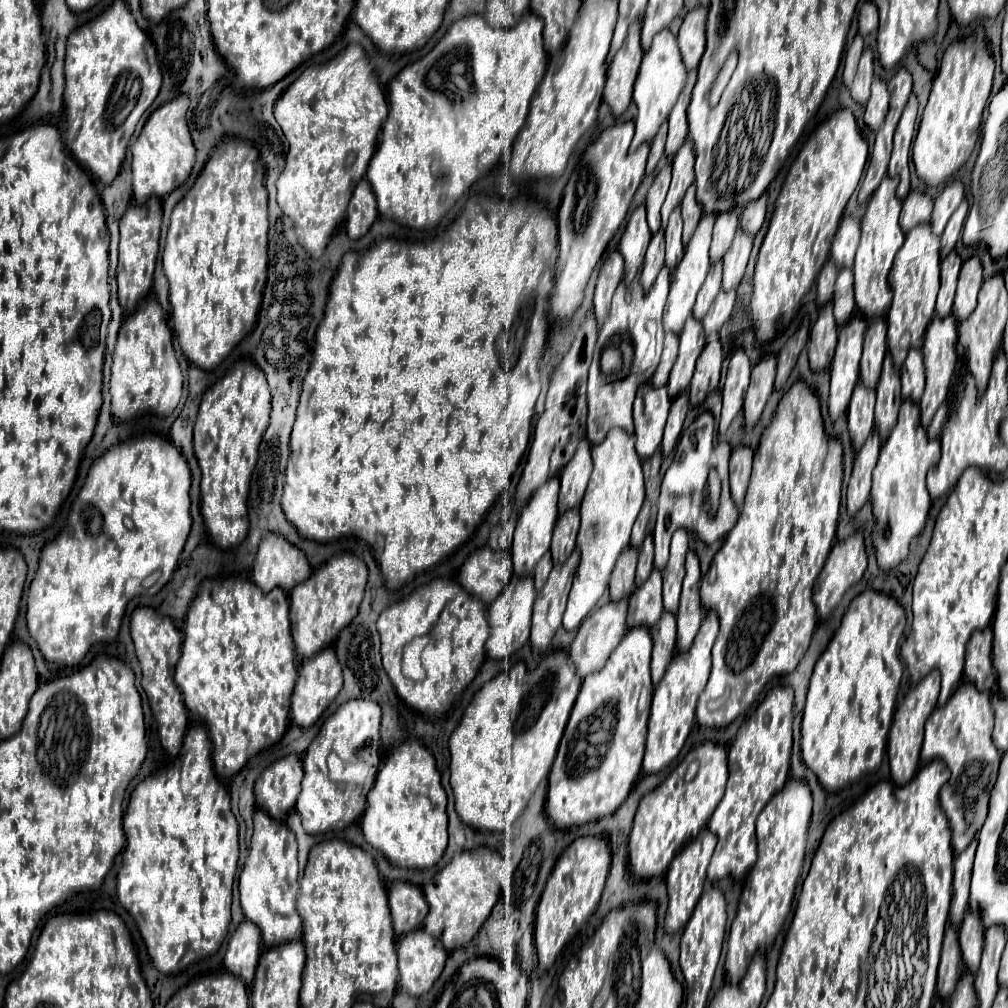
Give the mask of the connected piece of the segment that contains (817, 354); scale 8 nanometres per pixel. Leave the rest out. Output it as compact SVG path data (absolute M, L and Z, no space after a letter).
M827 304L815 322L807 344L813 372L825 370L831 364L831 358L835 354L835 344L837 344L837 326L835 326L831 304Z

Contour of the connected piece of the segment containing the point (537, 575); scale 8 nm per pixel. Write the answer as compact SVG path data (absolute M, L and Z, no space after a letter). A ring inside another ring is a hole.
M547 552L547 554L541 558L541 562L537 564L535 572L533 572L533 578L535 578L535 588L537 588L537 590L541 590L541 588L543 588L543 584L547 582L547 576L549 576L551 568L553 568L553 562L551 562L551 554Z

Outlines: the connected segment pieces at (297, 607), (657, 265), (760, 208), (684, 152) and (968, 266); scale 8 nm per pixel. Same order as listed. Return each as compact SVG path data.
M343 552L323 564L307 582L291 590L291 634L295 640L295 652L303 658L313 658L323 646L329 646L339 636L339 630L347 626L363 600L367 582L367 566L355 554Z
M659 230L651 238L651 244L649 244L647 254L645 254L645 264L641 270L641 286L643 286L645 294L653 286L659 270L663 268L663 264L665 264L663 258L665 258L665 240L663 240L663 230Z
M763 194L759 200L745 206L739 228L745 230L751 238L755 238L755 234L759 232L759 228L765 222L765 214L767 214L767 194Z
M687 138L673 160L673 180L671 180L671 188L669 188L669 194L665 198L663 210L661 210L663 226L667 226L667 218L671 216L671 210L681 204L683 194L695 182L693 164L695 164L695 148L693 148L693 142Z
M977 256L969 258L959 274L955 304L953 304L953 316L957 322L963 322L977 306L977 294L983 284L983 266Z

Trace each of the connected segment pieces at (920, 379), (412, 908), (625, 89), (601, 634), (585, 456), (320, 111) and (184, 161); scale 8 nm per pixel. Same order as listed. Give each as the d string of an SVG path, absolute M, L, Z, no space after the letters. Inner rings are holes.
M921 348L909 350L909 356L901 368L901 382L903 382L903 398L919 402L925 388L925 368Z
M395 882L389 888L389 908L397 936L417 930L427 916L427 900L423 898L423 892L407 882Z
M635 22L629 30L627 42L621 46L621 50L617 52L607 70L607 84L603 98L615 116L621 116L633 100L633 84L643 58L643 50L639 44L639 30L641 24Z
M621 600L621 602L609 602L601 608L597 608L591 616L587 616L587 620L581 624L575 640L571 642L567 654L569 654L569 660L573 662L575 670L577 670L577 676L579 678L585 678L587 674L591 672L597 672L605 666L607 658L611 656L611 652L615 650L615 646L621 642L621 638L625 636L627 632L627 626L625 626L625 616L627 616L627 600Z
M583 440L577 446L575 456L561 472L561 492L559 492L559 514L575 508L581 504L589 476L593 470L591 462L591 444Z
M349 46L339 56L321 64L317 68L307 68L277 100L275 118L289 142L289 150L285 154L285 166L275 182L277 186L277 204L283 214L293 222L299 244L311 254L311 258L319 258L327 248L327 242L337 228L339 222L345 220L347 202L351 200L351 190L355 190L359 178L365 176L367 164L375 152L377 134L381 132L381 124L387 118L387 100L383 88L379 84L377 74L369 66L369 60L361 46ZM355 152L357 160L351 166L345 166L347 154Z
M179 96L173 102L157 108L145 122L133 146L133 200L141 206L147 198L165 198L175 188L183 186L195 164L195 146L187 126L187 98Z

